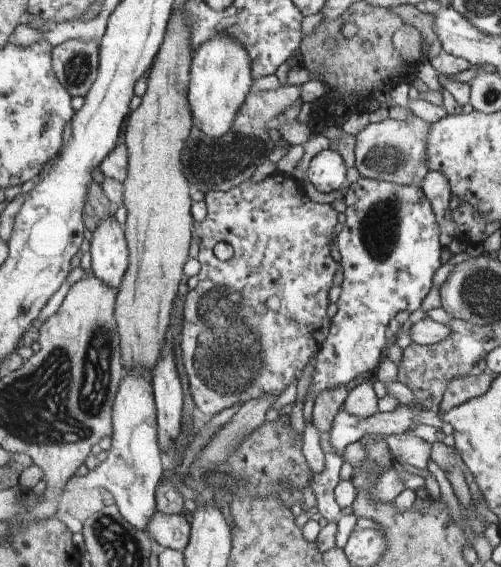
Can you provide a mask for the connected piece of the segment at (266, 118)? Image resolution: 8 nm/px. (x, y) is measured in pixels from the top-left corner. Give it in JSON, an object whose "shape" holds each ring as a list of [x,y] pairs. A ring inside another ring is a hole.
{"shape":[[[282,85],[278,89],[270,91],[251,90],[248,94],[248,99],[245,101],[243,107],[240,108],[240,114],[233,123],[231,130],[220,137],[207,136],[196,124],[193,127],[192,135],[188,140],[188,148],[184,152],[182,158],[184,164],[184,173],[193,188],[199,190],[202,196],[213,191],[228,191],[235,188],[237,185],[249,181],[249,178],[257,172],[259,166],[263,166],[271,152],[275,150],[277,145],[275,138],[273,138],[272,129],[274,128],[275,118],[279,114],[283,114],[285,110],[289,110],[295,104],[303,104],[301,98],[301,85]]]}

